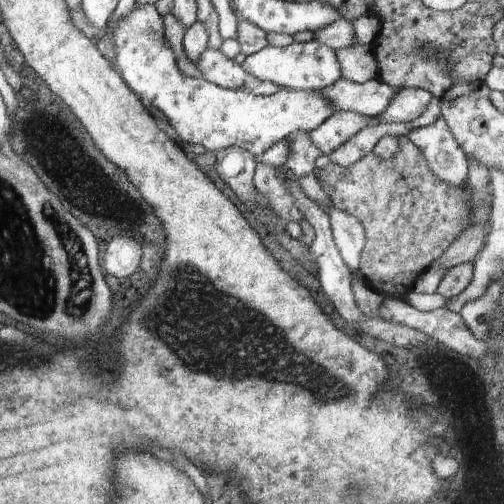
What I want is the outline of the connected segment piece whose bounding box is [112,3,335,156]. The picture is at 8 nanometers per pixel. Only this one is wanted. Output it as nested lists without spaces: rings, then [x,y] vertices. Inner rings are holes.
[[[136,4],[136,7],[122,19],[112,25],[112,39],[115,45],[116,59],[122,77],[128,88],[139,96],[146,97],[154,108],[158,108],[168,118],[179,138],[186,144],[202,145],[207,152],[216,153],[226,148],[240,147],[254,156],[262,156],[274,144],[288,137],[296,130],[314,130],[322,122],[328,120],[335,112],[332,102],[324,98],[318,91],[303,91],[288,87],[272,96],[258,96],[240,90],[225,89],[208,82],[201,76],[186,76],[176,60],[172,46],[164,36],[164,17],[152,4]]]

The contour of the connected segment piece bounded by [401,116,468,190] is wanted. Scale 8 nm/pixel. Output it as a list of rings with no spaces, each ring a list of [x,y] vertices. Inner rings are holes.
[[[442,116],[438,117],[434,123],[422,128],[410,130],[406,136],[401,137],[408,138],[414,146],[420,149],[424,160],[426,160],[426,164],[428,164],[428,168],[430,168],[430,172],[434,175],[438,175],[438,180],[446,182],[446,184],[452,186],[452,188],[460,188],[460,190],[466,188],[468,185],[468,158],[466,158],[466,153],[462,148],[458,146],[458,142],[456,142],[456,139],[452,136]]]

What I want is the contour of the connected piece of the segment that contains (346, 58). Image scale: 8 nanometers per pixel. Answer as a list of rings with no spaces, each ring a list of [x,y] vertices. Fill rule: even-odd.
[[[372,44],[352,45],[336,50],[336,58],[342,66],[342,78],[353,83],[378,79],[377,53]]]

